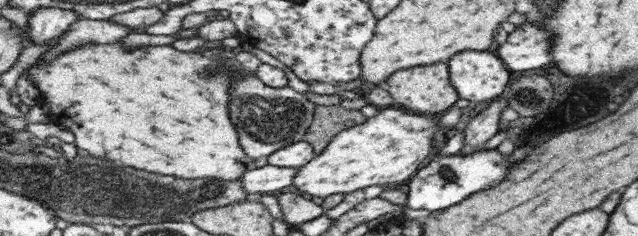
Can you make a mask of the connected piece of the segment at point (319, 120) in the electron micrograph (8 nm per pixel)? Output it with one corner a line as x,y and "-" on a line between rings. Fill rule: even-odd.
338,104
331,106
317,105
314,116
314,124
307,132
305,140
313,145
317,155
323,153
340,132
366,122
365,116
360,111
346,110

